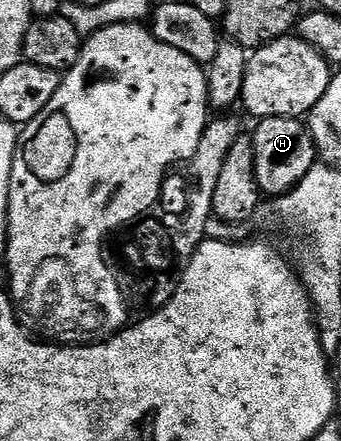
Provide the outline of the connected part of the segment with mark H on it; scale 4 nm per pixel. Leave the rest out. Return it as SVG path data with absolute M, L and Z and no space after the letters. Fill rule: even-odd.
M264 117L253 132L255 142L255 170L260 194L274 199L282 197L317 164L315 140L306 124L297 117Z

